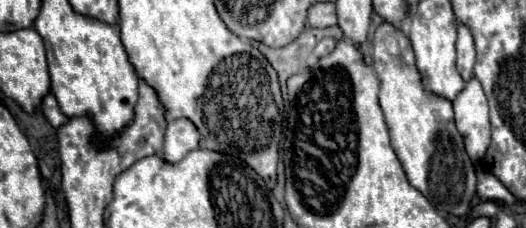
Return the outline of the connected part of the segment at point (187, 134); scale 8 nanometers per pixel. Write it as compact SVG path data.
M174 119L168 123L166 129L166 139L164 139L164 149L162 157L168 163L176 163L186 157L192 149L196 149L200 143L200 131L190 119Z

